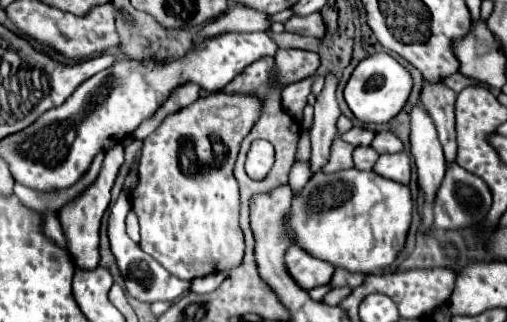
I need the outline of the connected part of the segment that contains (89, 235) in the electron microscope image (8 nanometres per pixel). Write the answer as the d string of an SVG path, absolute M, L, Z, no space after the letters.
M114 145L112 149L108 149L96 181L86 191L82 191L76 199L66 203L58 211L58 219L60 219L62 231L64 231L64 237L66 237L66 243L68 243L68 251L74 255L78 267L82 267L82 269L94 269L98 265L98 259L100 259L98 257L100 219L102 219L102 215L104 215L104 211L110 203L110 189L112 189L112 183L116 179L116 173L118 173L122 161L124 161L124 147L122 145Z

